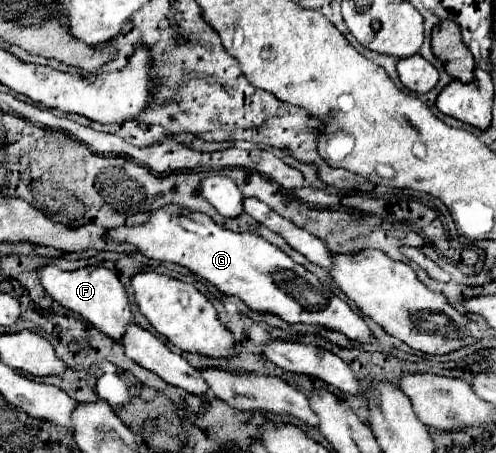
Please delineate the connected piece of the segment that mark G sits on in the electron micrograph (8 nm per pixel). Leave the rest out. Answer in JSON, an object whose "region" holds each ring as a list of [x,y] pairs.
{"region":[[[167,205],[153,211],[145,225],[109,229],[109,237],[119,243],[135,245],[145,257],[187,267],[213,283],[221,293],[239,297],[257,313],[277,315],[291,325],[321,325],[359,343],[379,343],[359,313],[325,287],[313,273],[257,233],[233,233],[203,213],[191,213],[177,205]]]}

